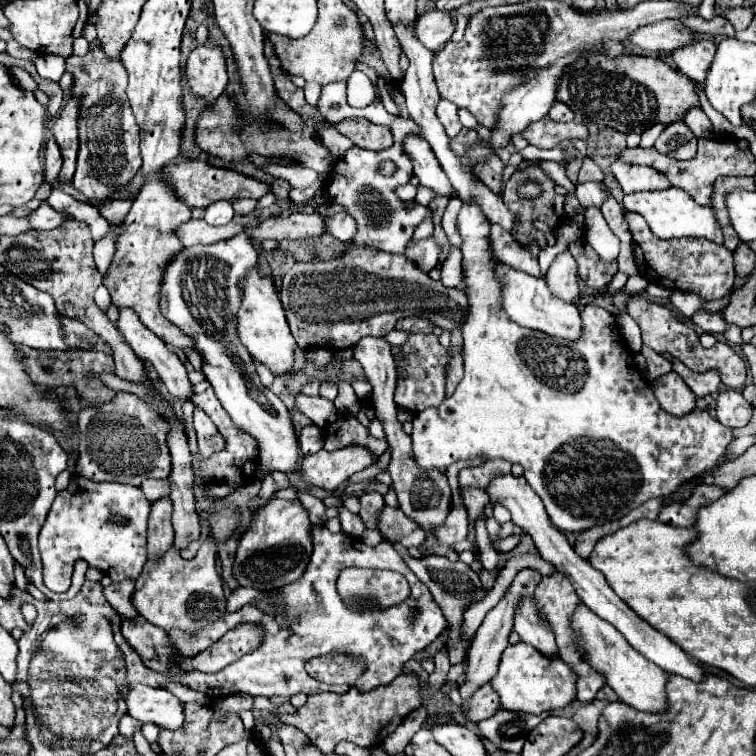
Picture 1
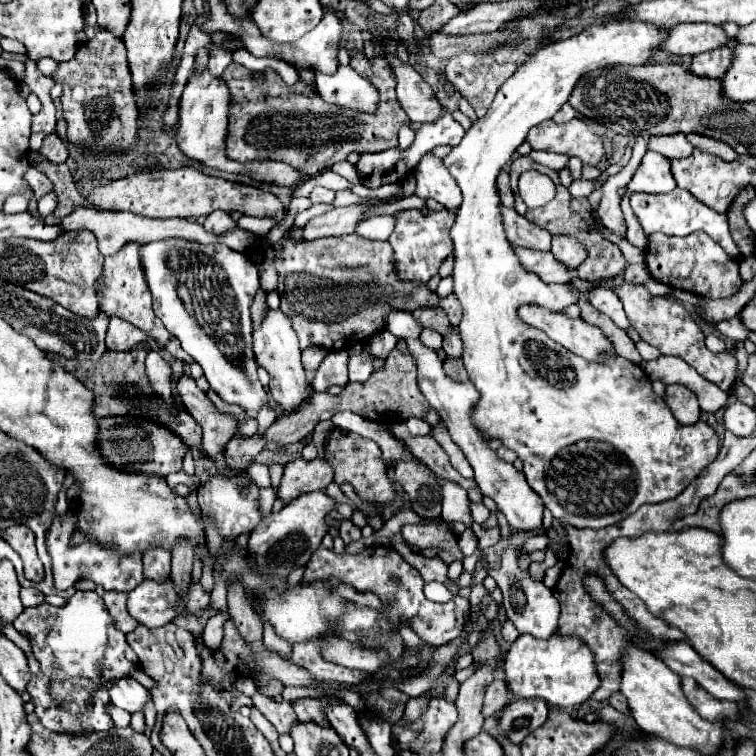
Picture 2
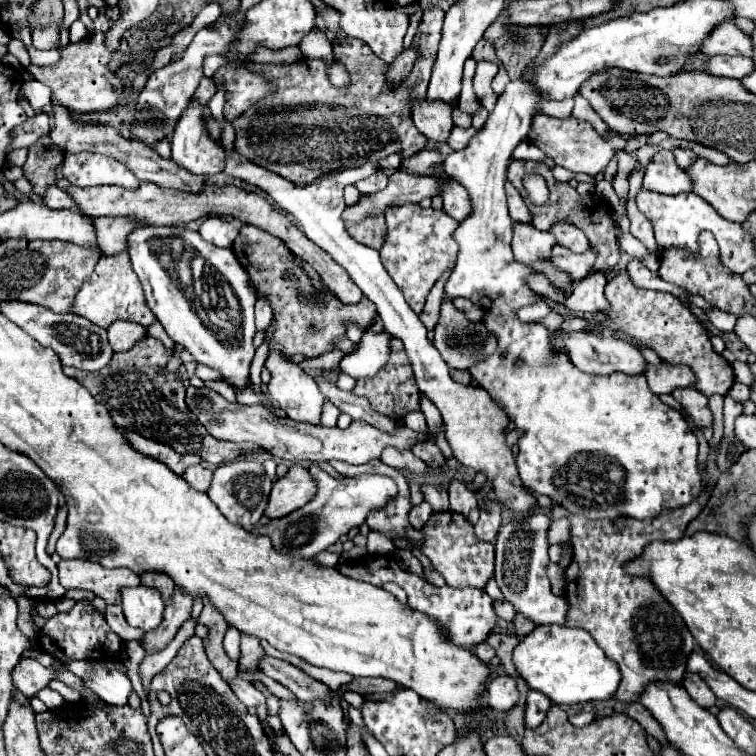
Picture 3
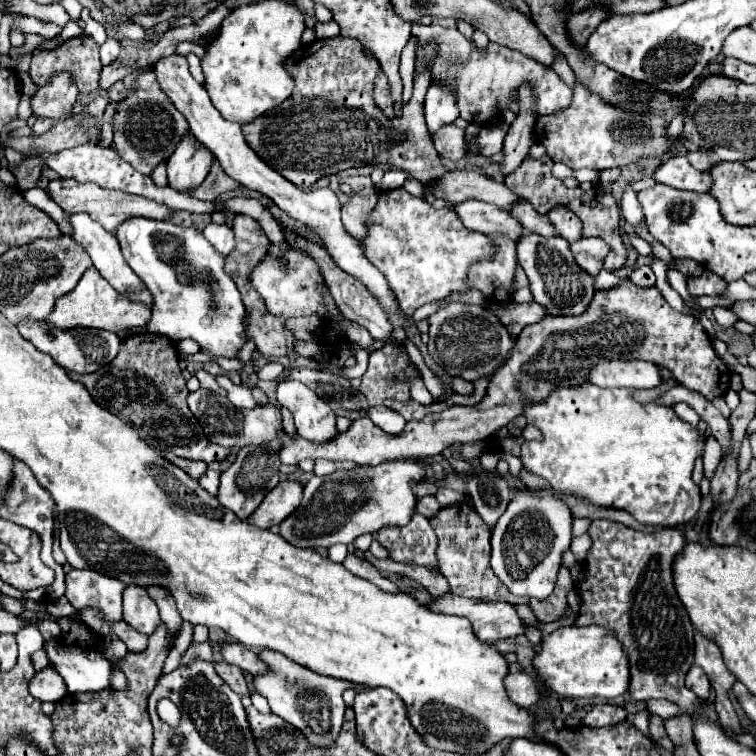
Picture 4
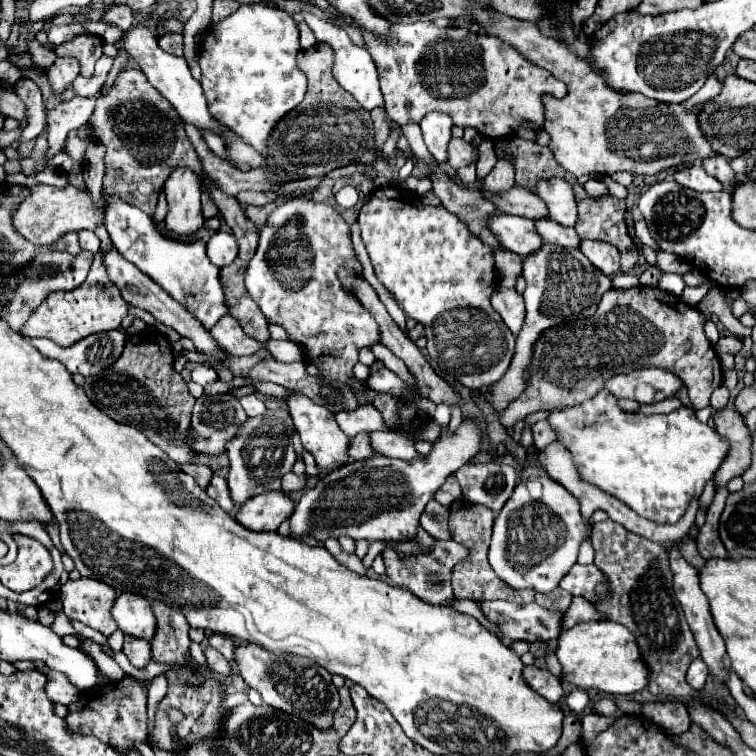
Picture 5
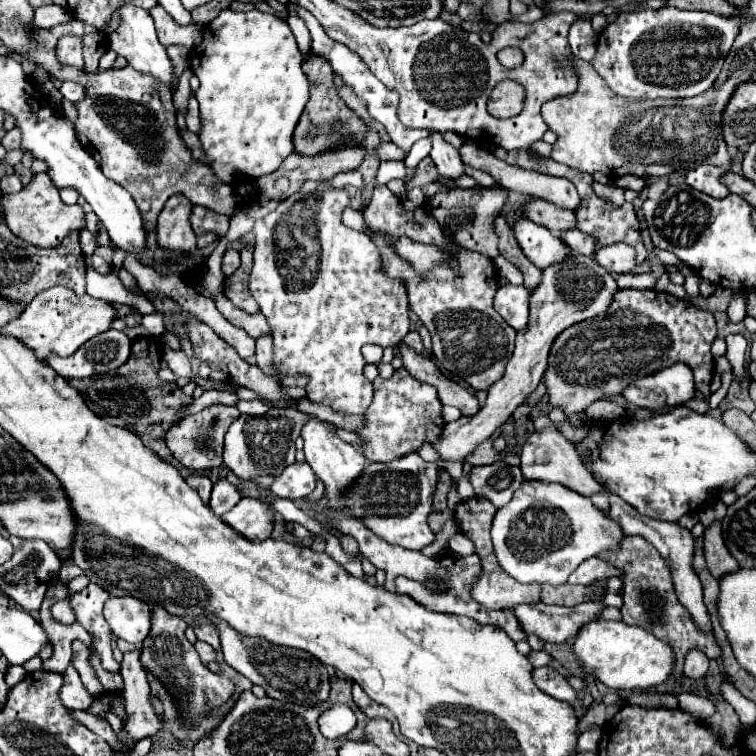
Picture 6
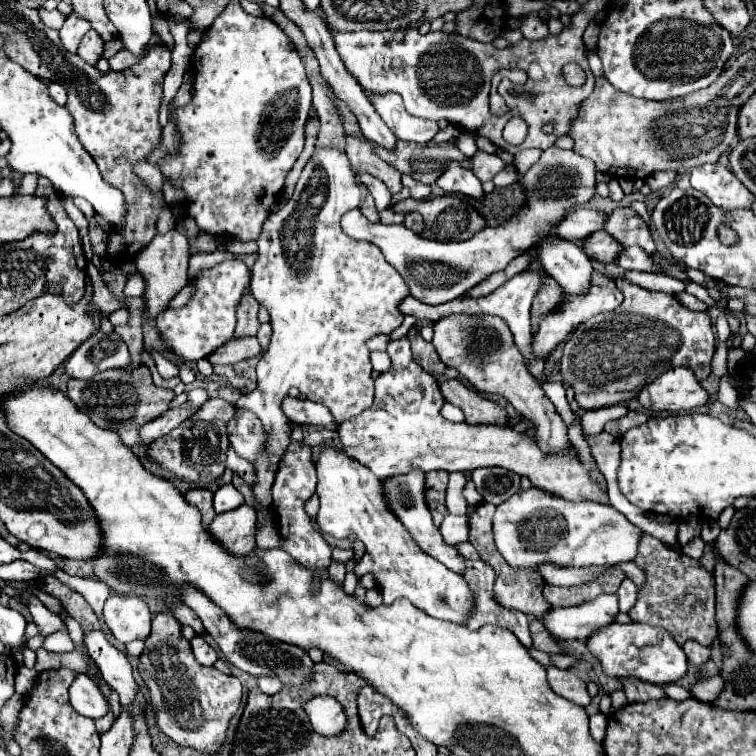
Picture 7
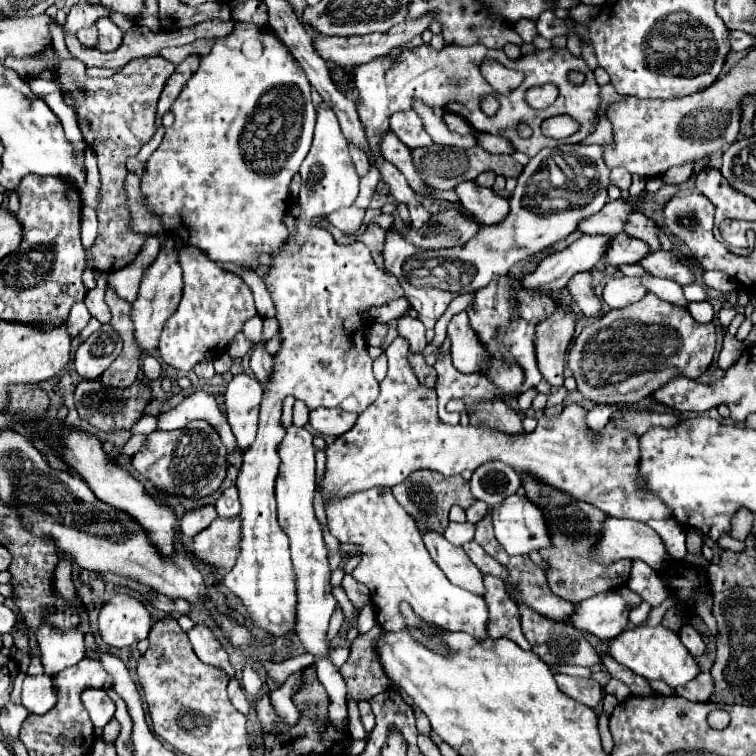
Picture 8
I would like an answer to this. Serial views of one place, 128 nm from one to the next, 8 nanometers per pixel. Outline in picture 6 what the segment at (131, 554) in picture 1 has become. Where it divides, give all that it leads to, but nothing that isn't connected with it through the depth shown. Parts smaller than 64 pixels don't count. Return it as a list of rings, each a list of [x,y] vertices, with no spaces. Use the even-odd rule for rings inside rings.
[[[88,584],[88,588],[70,598],[72,610],[76,612],[76,620],[92,636],[92,652],[100,658],[102,668],[108,672],[120,672],[120,662],[114,660],[110,648],[110,626],[102,616],[106,600],[108,592],[104,592],[96,584]]]

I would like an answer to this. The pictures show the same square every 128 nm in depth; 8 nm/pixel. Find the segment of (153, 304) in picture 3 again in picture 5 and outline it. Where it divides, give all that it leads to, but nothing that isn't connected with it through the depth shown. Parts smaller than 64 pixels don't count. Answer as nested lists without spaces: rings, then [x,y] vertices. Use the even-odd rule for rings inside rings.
[[[102,194],[104,202],[104,226],[116,246],[116,250],[148,274],[158,286],[162,286],[174,300],[184,304],[208,330],[220,320],[220,316],[228,314],[228,306],[224,304],[224,290],[220,284],[220,270],[208,260],[206,244],[202,240],[196,242],[180,242],[166,238],[158,232],[152,218],[140,208],[120,200],[116,194]]]

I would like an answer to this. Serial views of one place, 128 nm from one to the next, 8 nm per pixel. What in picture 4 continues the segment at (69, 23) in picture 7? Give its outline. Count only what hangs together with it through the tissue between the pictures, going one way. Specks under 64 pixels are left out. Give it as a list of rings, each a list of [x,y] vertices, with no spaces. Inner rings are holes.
[[[58,72],[52,80],[42,86],[30,100],[34,116],[48,116],[52,120],[70,118],[70,110],[76,102],[78,88],[72,84],[72,76],[68,72]]]

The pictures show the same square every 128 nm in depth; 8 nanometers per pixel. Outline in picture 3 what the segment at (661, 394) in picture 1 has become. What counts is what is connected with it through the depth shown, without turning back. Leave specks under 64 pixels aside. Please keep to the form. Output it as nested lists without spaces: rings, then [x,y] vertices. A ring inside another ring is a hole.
[[[688,386],[688,388],[676,388],[672,396],[684,406],[684,410],[700,428],[712,426],[712,412],[708,408],[708,398],[702,392]]]

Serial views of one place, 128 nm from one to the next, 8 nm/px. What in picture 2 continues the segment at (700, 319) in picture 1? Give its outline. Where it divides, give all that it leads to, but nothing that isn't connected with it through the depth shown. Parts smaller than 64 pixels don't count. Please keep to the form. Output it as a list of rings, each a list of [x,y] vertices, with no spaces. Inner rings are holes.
[[[732,318],[732,320],[722,320],[716,324],[716,330],[732,340],[740,340],[744,342],[748,338],[748,328],[744,328],[740,318]]]

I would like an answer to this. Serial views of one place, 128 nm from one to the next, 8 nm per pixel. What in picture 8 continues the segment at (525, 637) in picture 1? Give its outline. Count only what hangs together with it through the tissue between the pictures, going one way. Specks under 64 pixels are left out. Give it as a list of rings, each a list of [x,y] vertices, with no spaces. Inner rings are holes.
[[[512,494],[502,504],[492,506],[492,522],[498,542],[510,556],[550,546],[544,516],[526,496]],[[608,518],[604,520],[604,528],[600,534],[600,540],[596,544],[594,556],[600,564],[610,564],[622,558],[628,560],[642,560],[646,562],[650,568],[654,568],[656,572],[660,572],[660,568],[664,568],[664,560],[672,560],[672,556],[668,554],[662,538],[644,522],[636,522],[636,520],[626,520],[626,518]]]

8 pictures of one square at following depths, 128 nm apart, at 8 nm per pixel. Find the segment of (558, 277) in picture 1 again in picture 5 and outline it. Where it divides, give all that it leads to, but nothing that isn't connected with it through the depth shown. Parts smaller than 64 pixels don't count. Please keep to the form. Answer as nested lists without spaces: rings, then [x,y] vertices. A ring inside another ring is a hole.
[[[548,178],[536,182],[536,194],[544,198],[550,210],[550,220],[562,224],[562,226],[574,226],[576,224],[576,200],[572,184],[560,178]]]

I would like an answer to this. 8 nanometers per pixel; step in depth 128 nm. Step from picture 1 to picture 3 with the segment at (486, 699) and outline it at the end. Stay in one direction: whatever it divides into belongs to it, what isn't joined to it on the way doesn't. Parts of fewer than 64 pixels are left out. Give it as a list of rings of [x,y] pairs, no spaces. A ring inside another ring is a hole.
[[[496,676],[488,684],[488,706],[496,712],[506,712],[516,706],[520,700],[516,678],[512,676]]]

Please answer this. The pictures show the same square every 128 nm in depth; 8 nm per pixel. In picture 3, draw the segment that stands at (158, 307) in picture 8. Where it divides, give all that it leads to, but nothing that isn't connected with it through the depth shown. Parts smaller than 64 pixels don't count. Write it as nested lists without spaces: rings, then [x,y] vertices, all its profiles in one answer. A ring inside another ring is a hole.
[[[202,78],[200,80],[200,86],[196,88],[194,92],[194,100],[190,102],[188,110],[182,114],[182,118],[178,120],[178,126],[176,126],[176,132],[172,136],[172,160],[188,170],[190,174],[206,174],[206,176],[214,176],[214,174],[220,174],[224,170],[224,152],[220,150],[220,146],[210,140],[210,136],[206,134],[206,128],[204,128],[204,120],[202,120],[202,108],[208,104],[208,100],[216,94],[216,84],[212,82],[212,78]]]

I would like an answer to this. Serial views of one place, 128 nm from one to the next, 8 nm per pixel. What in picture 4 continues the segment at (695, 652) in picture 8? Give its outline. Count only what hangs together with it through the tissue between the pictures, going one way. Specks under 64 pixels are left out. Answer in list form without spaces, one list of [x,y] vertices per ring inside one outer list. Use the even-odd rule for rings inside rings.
[[[692,666],[690,668],[690,672],[686,674],[686,684],[700,698],[708,698],[708,694],[710,694],[710,682],[706,678],[706,672],[700,666]]]

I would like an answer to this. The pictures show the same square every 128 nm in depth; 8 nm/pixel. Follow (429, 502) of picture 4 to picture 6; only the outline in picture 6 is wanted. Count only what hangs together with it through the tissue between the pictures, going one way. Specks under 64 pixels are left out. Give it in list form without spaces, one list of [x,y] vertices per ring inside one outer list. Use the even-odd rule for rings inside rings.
[[[444,510],[444,512],[432,512],[430,518],[428,518],[428,524],[430,524],[430,528],[432,528],[434,532],[440,532],[442,524],[444,524],[450,516],[452,516],[450,510]],[[462,536],[462,538],[450,538],[450,550],[456,552],[456,554],[460,554],[460,556],[468,556],[468,554],[474,552],[474,544],[466,536]]]

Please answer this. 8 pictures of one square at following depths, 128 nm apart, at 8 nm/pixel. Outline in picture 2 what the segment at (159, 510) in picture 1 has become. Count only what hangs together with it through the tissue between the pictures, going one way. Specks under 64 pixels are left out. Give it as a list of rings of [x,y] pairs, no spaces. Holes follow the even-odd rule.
[[[152,548],[144,552],[144,578],[164,582],[171,572],[171,552],[164,548]]]

